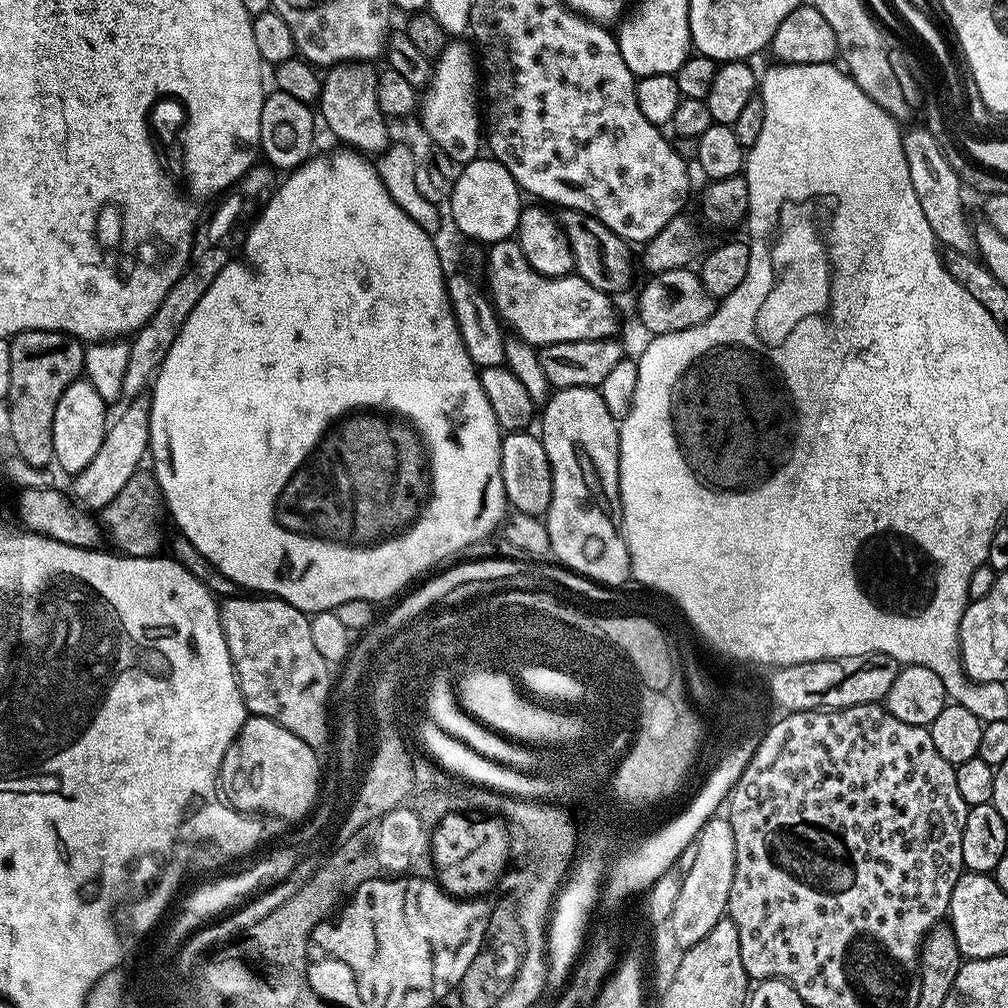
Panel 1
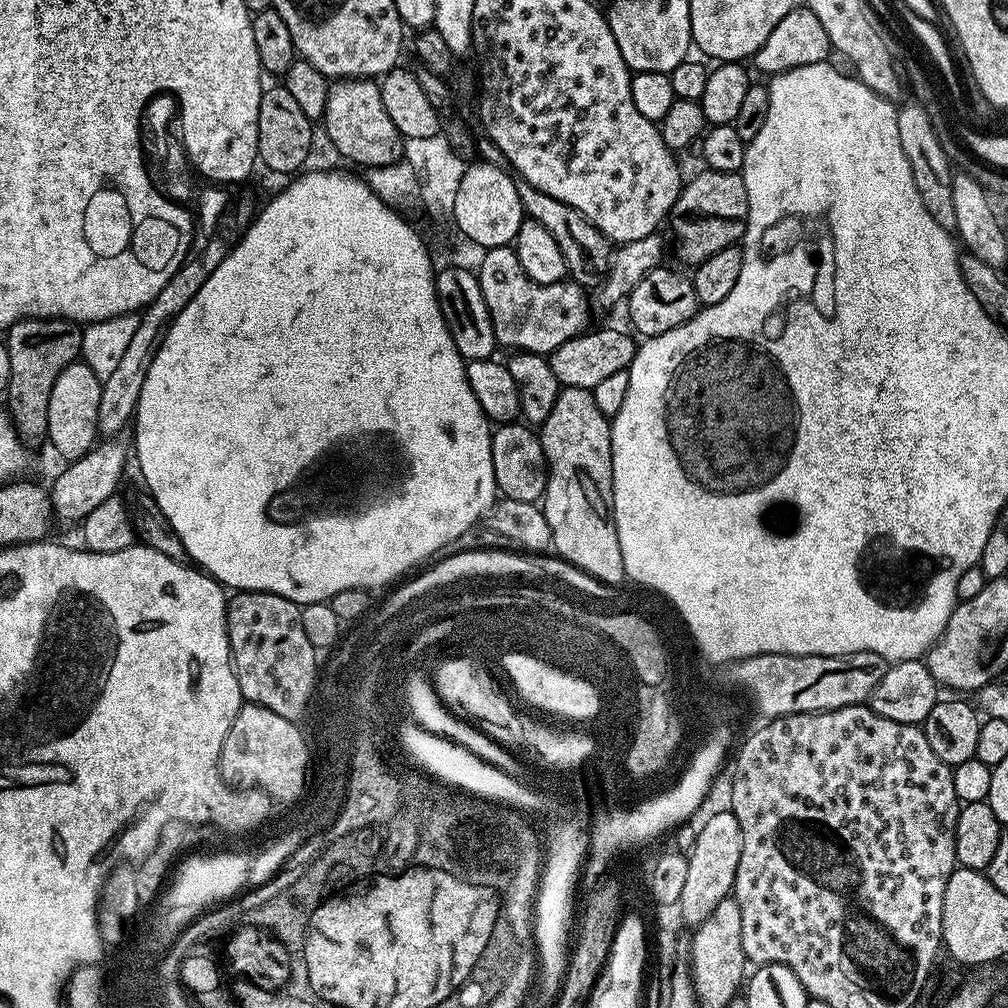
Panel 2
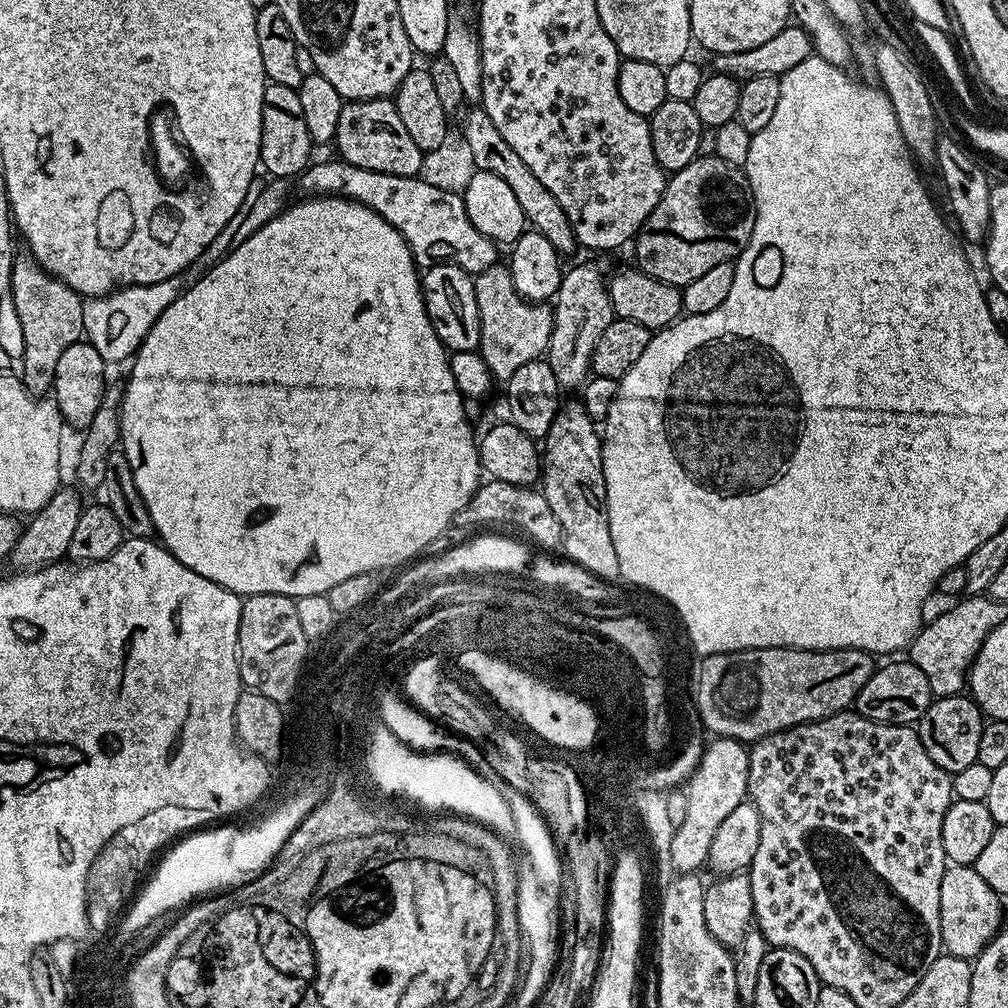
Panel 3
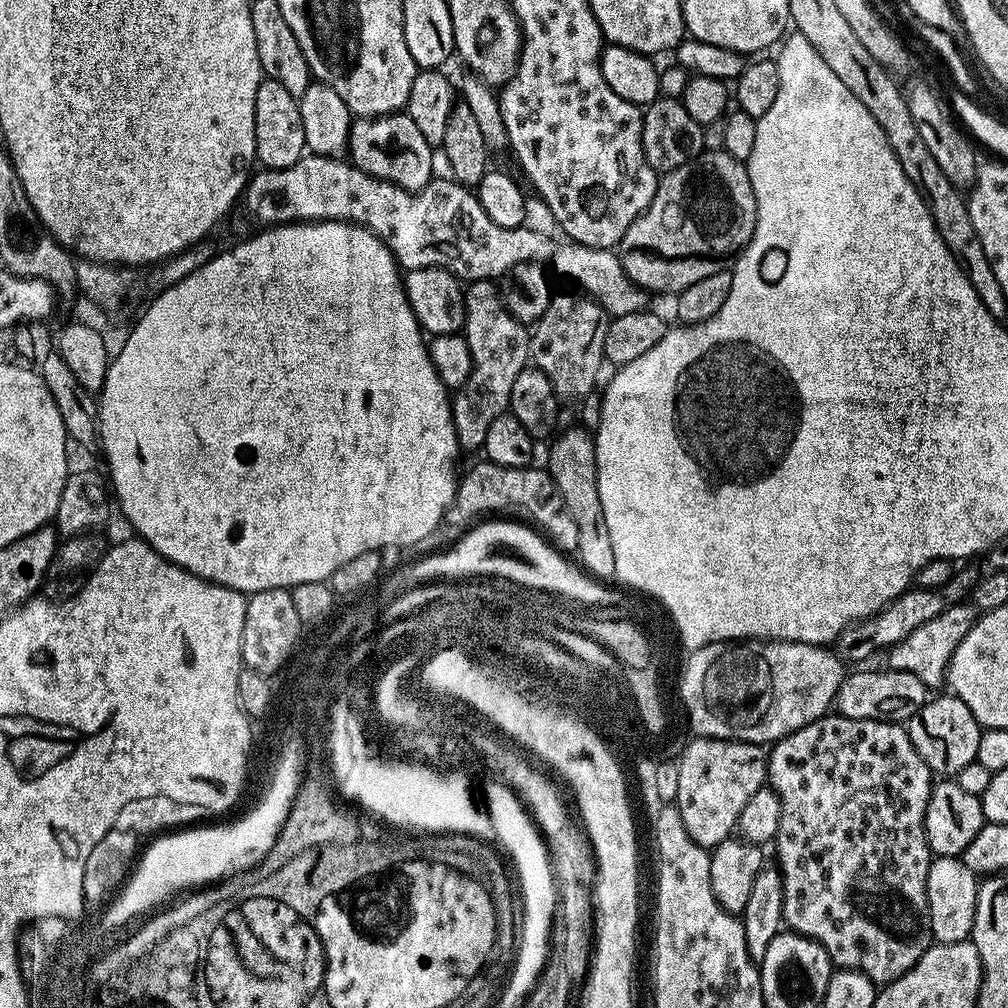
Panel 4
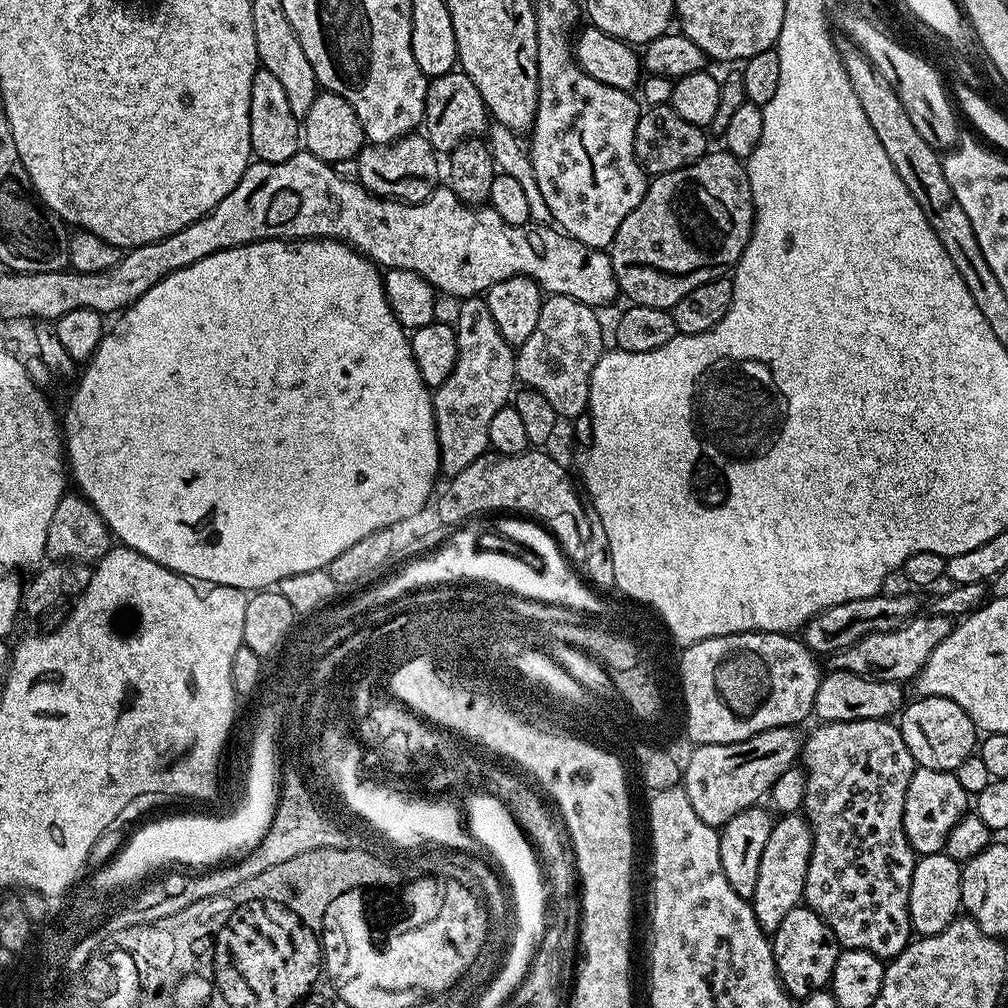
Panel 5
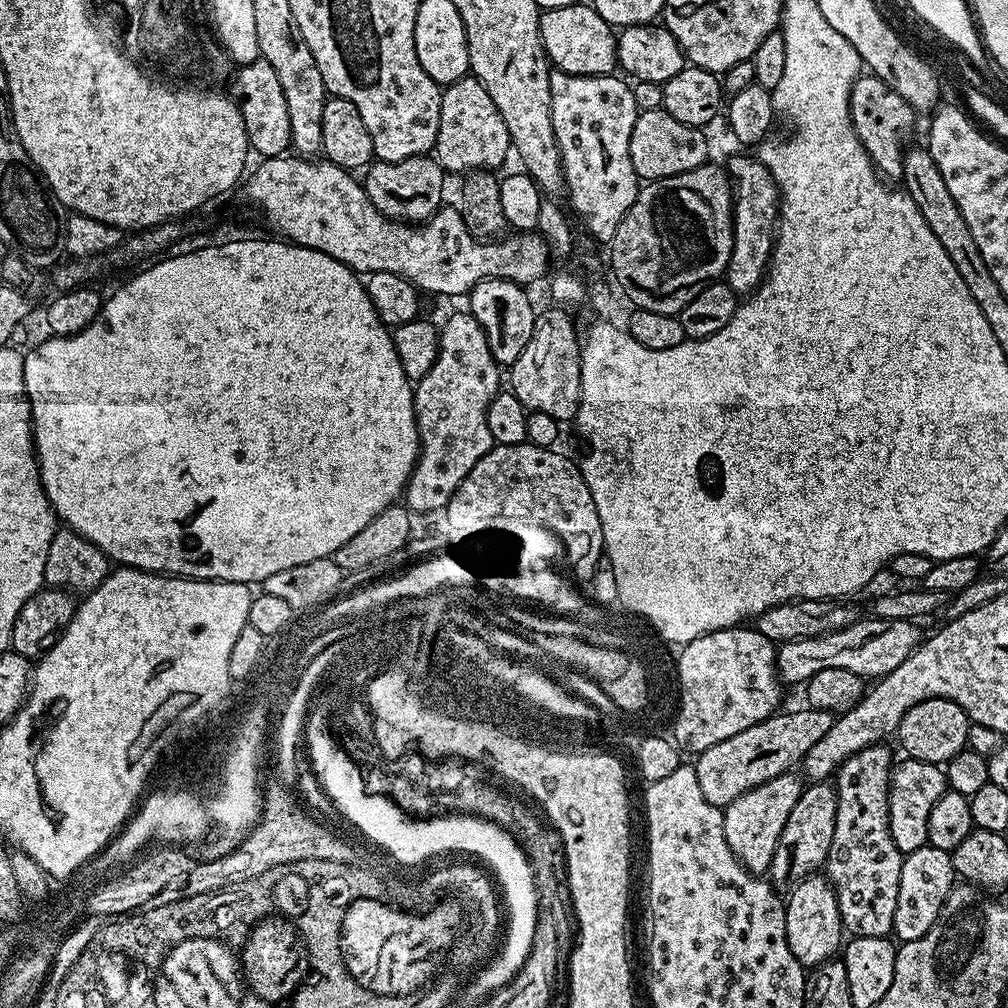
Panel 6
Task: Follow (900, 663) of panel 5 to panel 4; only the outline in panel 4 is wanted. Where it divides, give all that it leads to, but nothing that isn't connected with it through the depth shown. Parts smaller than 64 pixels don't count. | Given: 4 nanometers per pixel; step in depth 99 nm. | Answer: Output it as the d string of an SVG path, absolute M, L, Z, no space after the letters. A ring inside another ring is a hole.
M968 602L950 606L950 610L942 610L938 618L930 618L930 622L923 622L922 626L914 629L904 641L890 648L887 653L889 654L887 667L897 672L914 674L914 678L918 678L918 682L922 682L930 690L939 689L936 687L945 683L948 663L954 650L958 650L958 642L966 638L977 616L977 609Z

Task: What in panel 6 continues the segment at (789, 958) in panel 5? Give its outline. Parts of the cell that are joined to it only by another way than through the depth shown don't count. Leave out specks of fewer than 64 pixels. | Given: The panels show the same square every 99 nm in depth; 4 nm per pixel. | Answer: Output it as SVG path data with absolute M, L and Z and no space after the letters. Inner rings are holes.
M813 874L805 876L804 879L795 881L791 885L792 893L786 896L784 913L786 914L786 942L794 954L794 958L799 964L803 964L805 969L811 970L816 965L833 959L841 951L842 939L840 935L845 935L846 929L840 920L840 911L836 901L836 891L828 883L827 875Z

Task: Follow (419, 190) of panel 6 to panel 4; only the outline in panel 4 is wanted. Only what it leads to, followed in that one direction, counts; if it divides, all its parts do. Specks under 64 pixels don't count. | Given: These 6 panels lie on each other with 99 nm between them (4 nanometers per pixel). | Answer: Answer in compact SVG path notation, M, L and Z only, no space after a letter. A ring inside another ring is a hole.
M407 114L357 119L348 135L346 152L351 163L366 174L397 184L399 188L405 188L407 192L422 190L434 179L433 145L428 144L426 138L422 138L418 126L414 126L414 122Z

